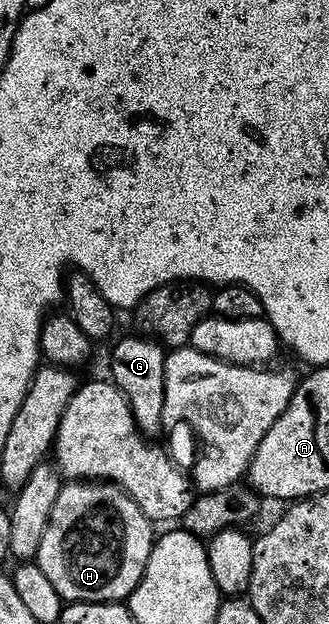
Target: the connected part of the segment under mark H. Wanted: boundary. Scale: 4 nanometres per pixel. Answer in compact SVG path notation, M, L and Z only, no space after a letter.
M69 480L55 496L51 516L47 520L47 532L39 540L39 552L35 559L43 568L47 580L55 584L55 592L66 602L121 602L128 599L145 571L149 554L155 541L154 523L131 500L131 496L118 483L104 480Z

